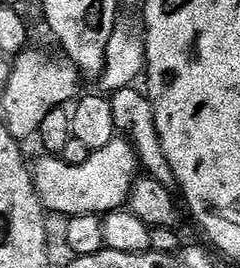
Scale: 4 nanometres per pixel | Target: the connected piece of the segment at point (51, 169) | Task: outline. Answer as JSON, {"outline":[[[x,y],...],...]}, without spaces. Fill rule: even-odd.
{"outline":[[[117,136],[110,145],[102,147],[101,150],[93,150],[86,164],[68,164],[60,156],[43,157],[34,162],[31,167],[32,179],[36,189],[40,191],[40,198],[44,202],[45,211],[52,213],[53,210],[54,213],[66,214],[65,216],[78,214],[107,216],[114,210],[127,207],[128,197],[132,194],[132,185],[136,183],[142,170],[139,154],[124,136]]]}

